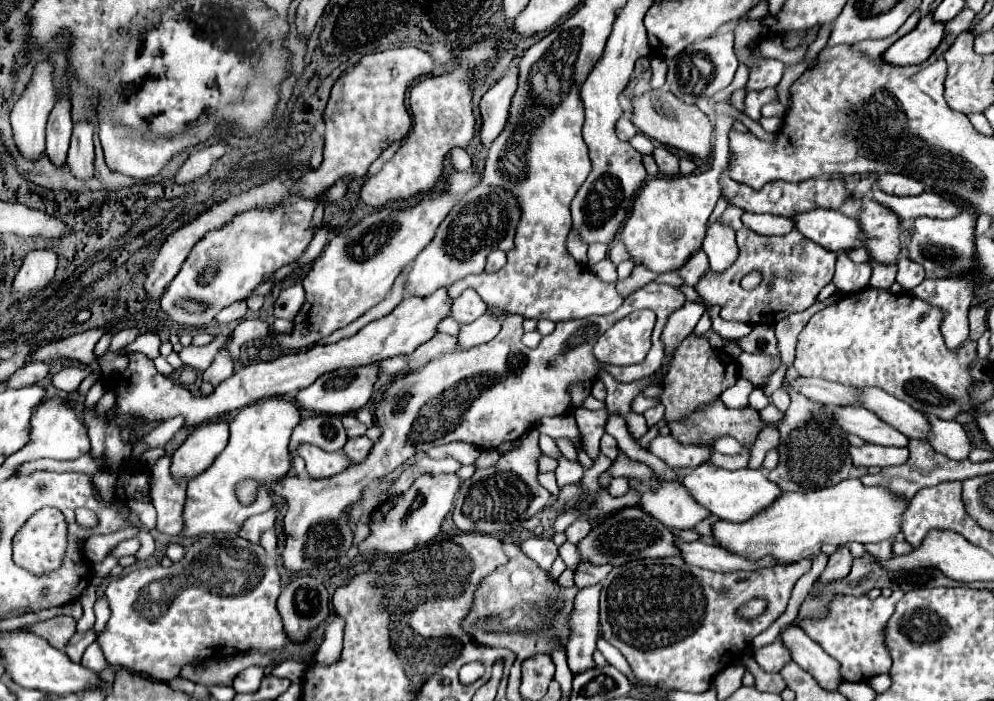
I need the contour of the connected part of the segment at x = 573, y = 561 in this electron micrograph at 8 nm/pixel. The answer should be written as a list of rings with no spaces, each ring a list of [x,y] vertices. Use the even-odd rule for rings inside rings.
[[[565,542],[561,548],[559,548],[559,556],[563,558],[563,562],[567,564],[567,568],[571,568],[571,570],[575,570],[577,568],[577,564],[581,562],[579,558],[579,550],[575,548],[575,546],[569,546],[569,542]]]

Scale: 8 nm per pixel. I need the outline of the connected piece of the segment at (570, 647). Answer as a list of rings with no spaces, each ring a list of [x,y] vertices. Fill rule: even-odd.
[[[601,584],[581,588],[573,600],[573,610],[569,618],[571,634],[567,642],[567,664],[573,674],[593,668],[593,652],[595,652],[595,642],[599,634],[599,590],[601,590]]]

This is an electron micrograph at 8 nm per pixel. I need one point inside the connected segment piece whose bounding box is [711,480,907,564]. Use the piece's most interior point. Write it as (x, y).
(796, 525)

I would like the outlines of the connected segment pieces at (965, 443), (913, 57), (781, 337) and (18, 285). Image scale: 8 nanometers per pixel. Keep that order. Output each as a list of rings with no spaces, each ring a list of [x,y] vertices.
[[[924,413],[931,425],[929,443],[936,452],[945,454],[953,460],[965,460],[971,450],[971,442],[965,436],[965,430],[955,420],[941,420],[934,415]]]
[[[927,14],[919,20],[919,24],[909,34],[899,38],[887,50],[887,54],[883,54],[883,60],[895,66],[921,64],[931,56],[931,52],[935,52],[943,36],[945,36],[945,24],[935,22],[933,16]]]
[[[839,294],[827,298],[825,302],[815,302],[809,310],[805,310],[805,312],[797,312],[797,314],[791,314],[789,318],[783,318],[781,322],[775,324],[775,336],[777,336],[777,340],[779,340],[781,360],[783,360],[783,364],[789,366],[785,378],[797,378],[797,376],[799,376],[799,374],[795,372],[795,368],[791,366],[791,362],[793,362],[795,358],[795,349],[799,332],[803,330],[803,326],[809,322],[809,318],[811,318],[815,312],[819,312],[821,308],[825,308],[825,306],[837,302],[837,300],[839,300]]]
[[[53,248],[33,250],[25,256],[23,266],[13,282],[13,300],[27,296],[31,292],[43,290],[55,276],[57,252]]]

